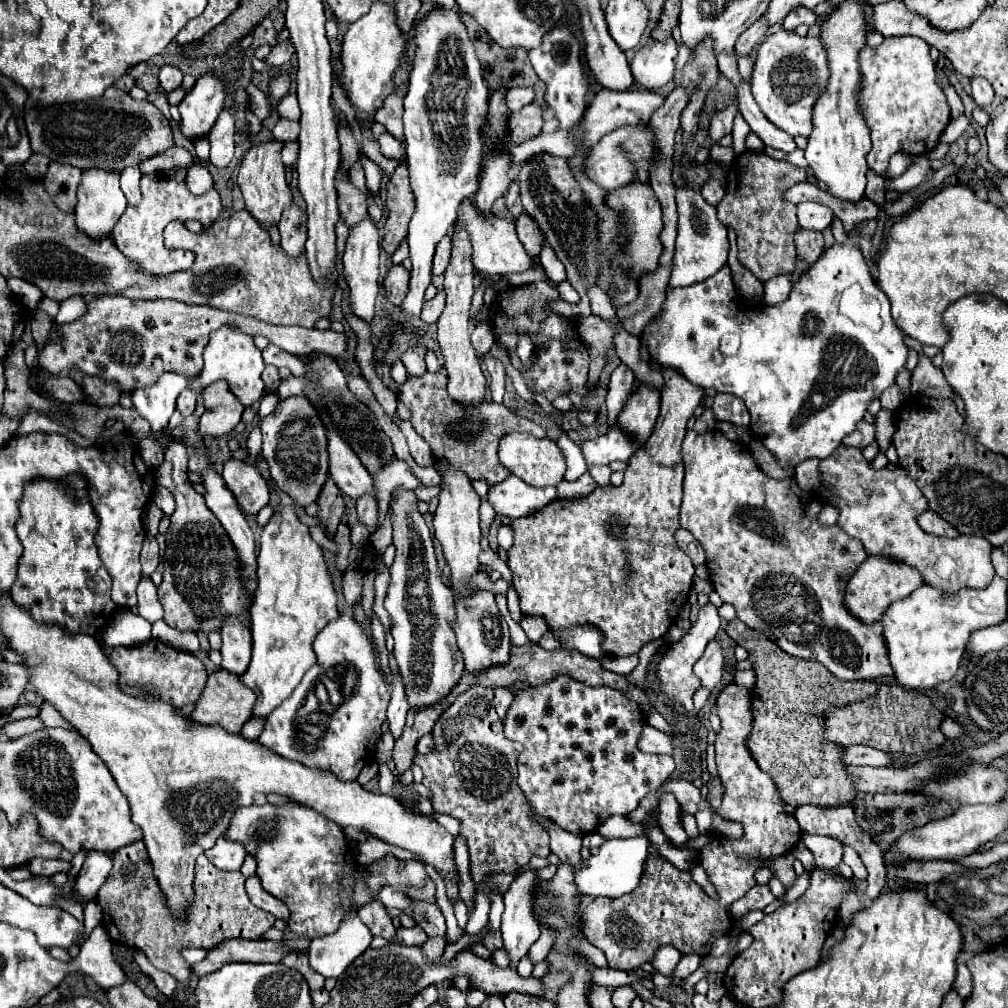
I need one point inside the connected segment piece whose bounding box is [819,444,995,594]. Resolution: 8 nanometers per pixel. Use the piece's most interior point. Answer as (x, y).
(879, 507)

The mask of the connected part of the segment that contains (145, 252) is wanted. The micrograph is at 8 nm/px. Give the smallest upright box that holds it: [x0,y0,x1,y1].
[111,170,221,274]

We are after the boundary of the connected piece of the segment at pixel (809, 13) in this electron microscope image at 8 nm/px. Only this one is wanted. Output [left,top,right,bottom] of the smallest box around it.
[783,8,817,30]

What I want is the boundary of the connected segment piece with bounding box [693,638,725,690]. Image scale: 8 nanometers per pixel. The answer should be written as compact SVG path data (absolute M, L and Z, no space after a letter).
M713 638L713 640L707 644L701 660L699 660L699 662L695 664L695 668L693 668L693 672L701 678L701 684L703 684L705 688L711 690L711 688L715 688L717 682L721 680L723 660L725 660L725 658L723 658L723 650L721 650L721 646L719 646L719 640Z

